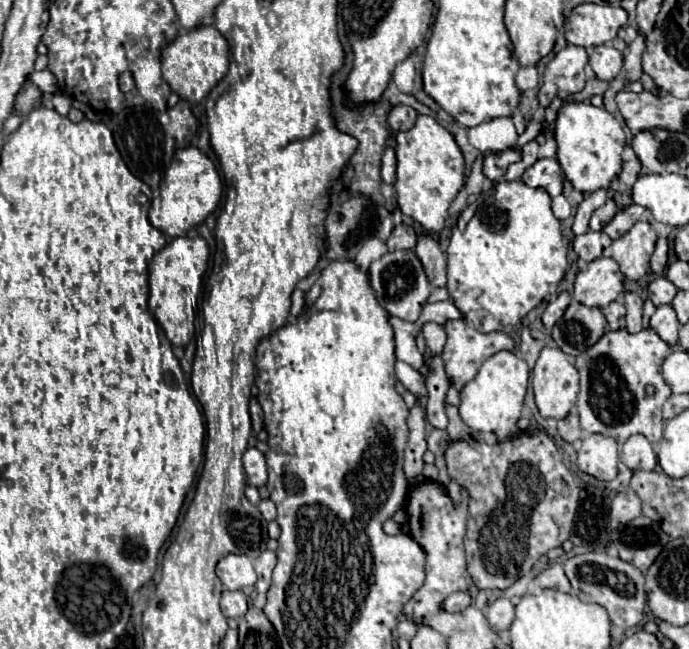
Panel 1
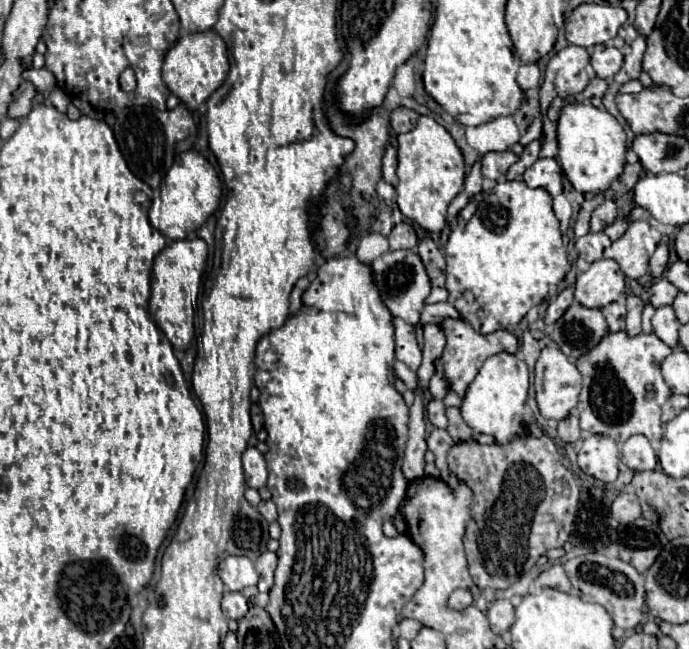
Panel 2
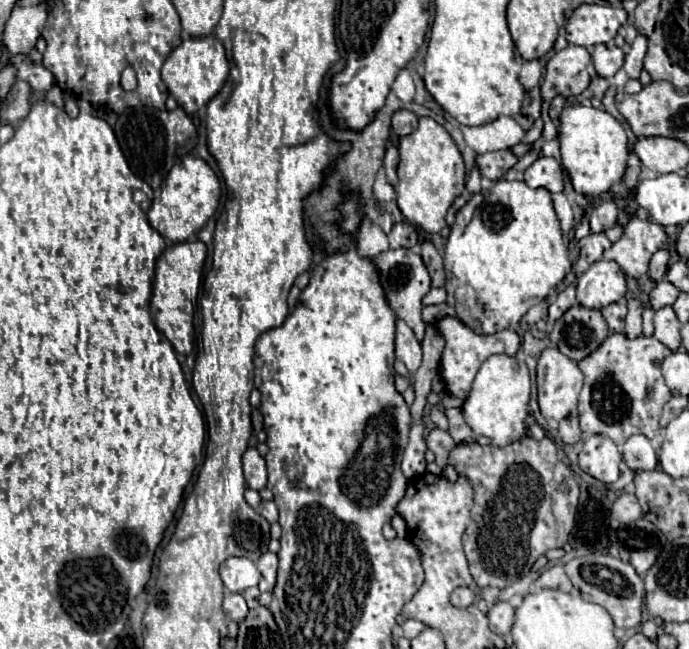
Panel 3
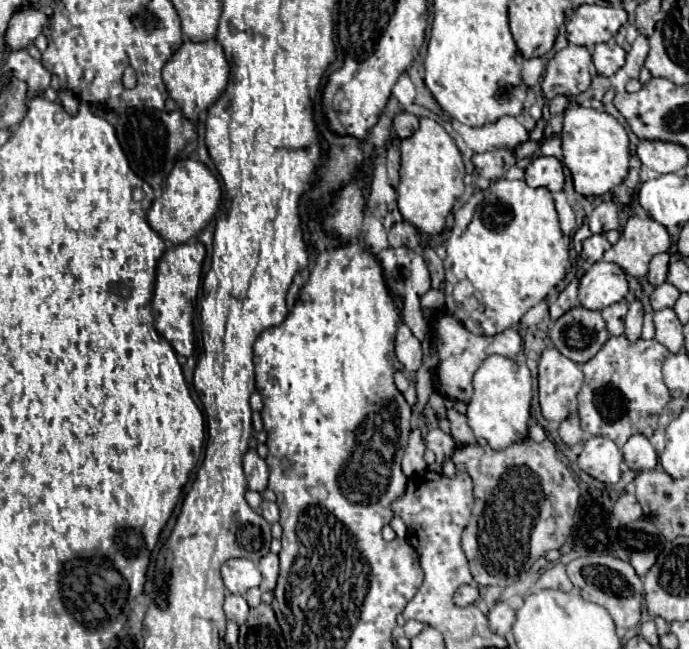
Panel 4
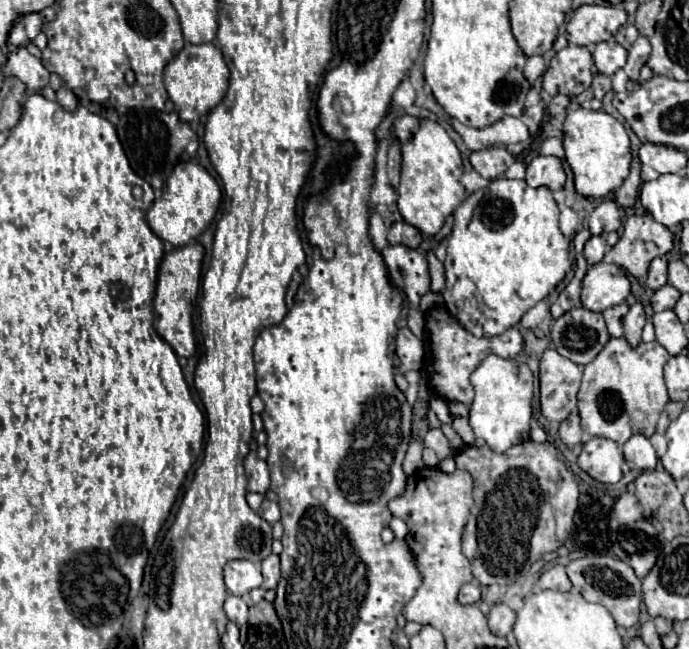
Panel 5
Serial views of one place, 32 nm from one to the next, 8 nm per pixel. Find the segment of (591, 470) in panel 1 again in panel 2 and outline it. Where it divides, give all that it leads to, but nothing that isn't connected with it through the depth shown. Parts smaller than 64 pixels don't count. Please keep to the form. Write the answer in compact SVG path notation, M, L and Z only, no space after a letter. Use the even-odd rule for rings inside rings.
M582 430L582 438L578 438L578 440L584 440L584 444L578 452L578 466L582 468L582 472L586 472L602 482L614 482L618 476L618 462L620 462L616 442L604 434L592 434L586 430Z

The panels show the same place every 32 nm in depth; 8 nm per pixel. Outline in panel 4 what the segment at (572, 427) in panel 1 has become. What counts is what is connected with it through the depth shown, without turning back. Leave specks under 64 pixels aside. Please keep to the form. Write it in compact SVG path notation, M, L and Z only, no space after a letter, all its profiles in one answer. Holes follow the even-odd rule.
M572 412L566 420L560 422L560 438L564 440L564 444L574 446L582 440L582 430L580 430L580 422L578 422L578 412Z

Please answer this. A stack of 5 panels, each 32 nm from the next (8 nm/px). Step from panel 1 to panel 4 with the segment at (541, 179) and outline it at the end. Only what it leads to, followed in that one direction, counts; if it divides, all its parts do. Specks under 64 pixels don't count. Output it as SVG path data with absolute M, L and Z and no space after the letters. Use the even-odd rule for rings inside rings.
M536 156L526 168L526 184L530 188L548 188L550 192L560 192L564 188L562 162L548 156Z

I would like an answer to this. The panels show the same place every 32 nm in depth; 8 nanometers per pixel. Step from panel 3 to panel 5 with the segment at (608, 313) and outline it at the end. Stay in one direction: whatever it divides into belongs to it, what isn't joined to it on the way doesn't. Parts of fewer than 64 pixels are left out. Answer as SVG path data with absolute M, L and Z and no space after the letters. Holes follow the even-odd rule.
M626 302L616 304L616 306L610 306L610 308L606 308L606 310L602 312L610 336L622 336L622 332L624 332L622 320L624 320L626 312L628 312L628 304L626 304Z

